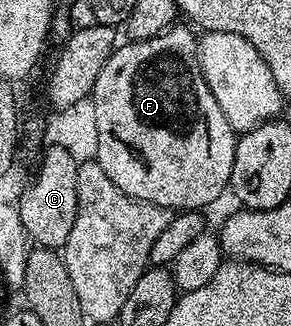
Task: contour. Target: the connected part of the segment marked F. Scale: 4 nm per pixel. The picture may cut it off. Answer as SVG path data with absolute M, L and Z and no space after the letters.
M176 25L151 39L137 40L135 42L127 41L124 42L124 47L123 44L116 46L114 53L109 57L109 61L105 61L105 69L101 69L93 92L97 121L97 151L95 158L98 159L101 169L105 169L109 181L113 181L113 185L117 185L117 189L121 189L129 197L140 199L153 205L170 207L172 212L175 213L204 209L203 207L209 206L222 191L226 192L228 190L231 174L233 173L233 157L235 156L235 140L237 138L236 132L232 131L229 121L225 117L225 113L221 113L221 105L217 105L217 97L213 97L213 93L199 68L197 58L199 44L196 32L190 26L187 27Z

